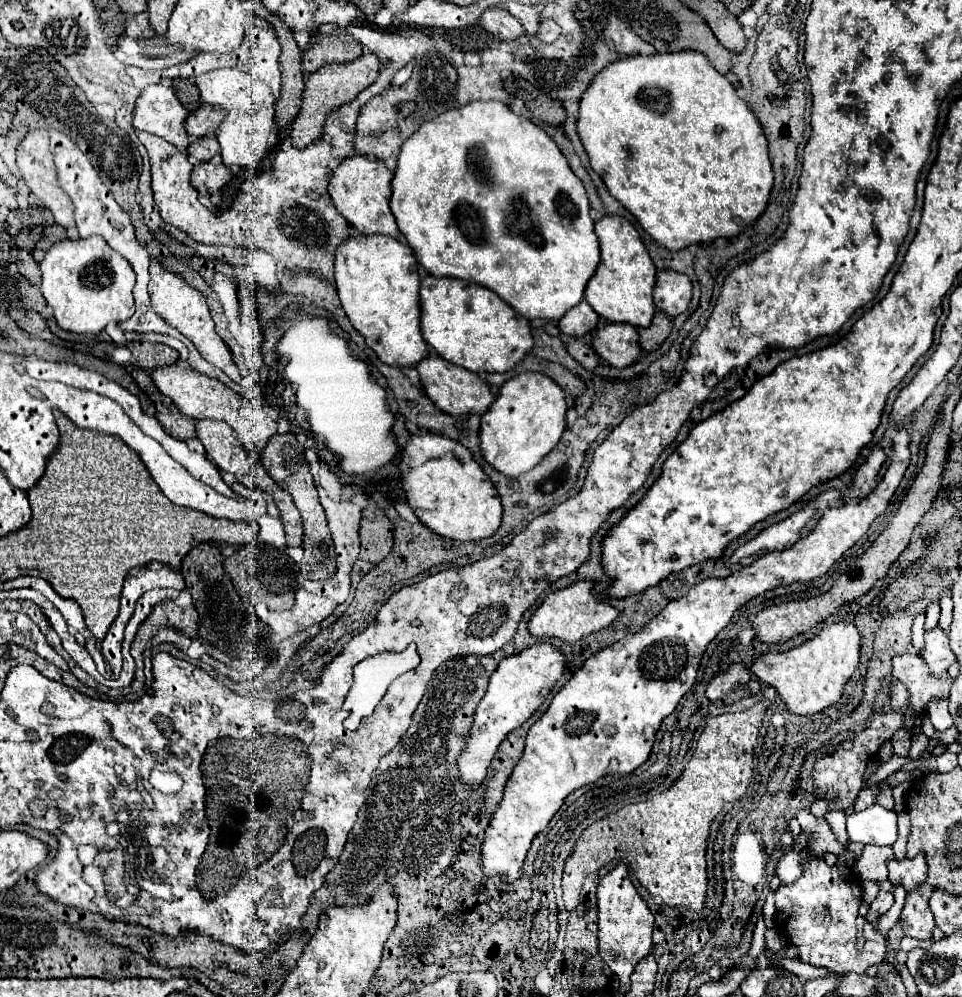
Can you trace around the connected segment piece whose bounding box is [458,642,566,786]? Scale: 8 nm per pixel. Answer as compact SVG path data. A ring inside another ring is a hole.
M550 642L534 644L522 650L520 654L508 656L498 664L494 674L490 676L488 692L476 710L474 726L466 740L466 748L458 758L458 772L466 784L478 786L484 780L490 760L494 758L500 742L506 738L508 732L522 726L540 708L548 692L554 688L556 680L562 676L564 666L566 666L566 656L562 654L560 648L556 648Z

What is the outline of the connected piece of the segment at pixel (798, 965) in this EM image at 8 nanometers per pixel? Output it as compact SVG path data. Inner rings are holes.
M774 958L774 960L776 960L778 964L782 964L786 970L790 970L790 972L794 972L796 976L802 976L802 978L806 978L806 980L812 980L812 978L830 974L830 972L824 970L824 968L816 968L816 966L810 966L810 964L800 962L800 960L790 960L790 958L784 958L784 960Z

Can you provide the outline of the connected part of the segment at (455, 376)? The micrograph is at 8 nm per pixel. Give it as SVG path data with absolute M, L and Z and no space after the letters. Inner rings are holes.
M428 356L424 358L418 366L416 366L420 380L422 380L422 388L426 392L426 396L436 404L438 410L452 414L452 416L470 416L470 414L478 414L482 416L490 404L494 402L494 394L490 392L488 384L482 382L482 376L470 370L464 370L456 364L446 362L440 356Z

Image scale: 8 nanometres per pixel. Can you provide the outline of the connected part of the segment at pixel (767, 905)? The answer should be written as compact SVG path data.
M769 889L769 892L767 893L762 913L766 927L768 929L775 928L776 926L775 893L771 889Z

